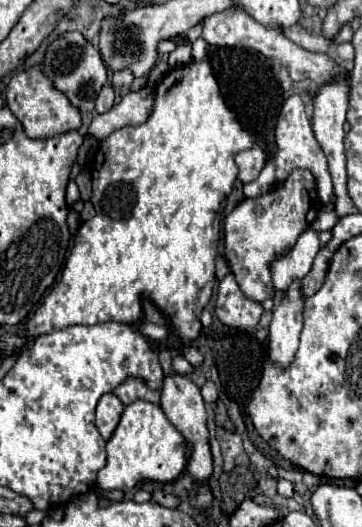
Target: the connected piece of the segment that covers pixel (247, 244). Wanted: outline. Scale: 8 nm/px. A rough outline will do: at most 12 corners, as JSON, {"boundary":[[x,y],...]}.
{"boundary":[[297,168],[227,214],[225,258],[247,298],[273,298],[271,258],[321,200]]}

